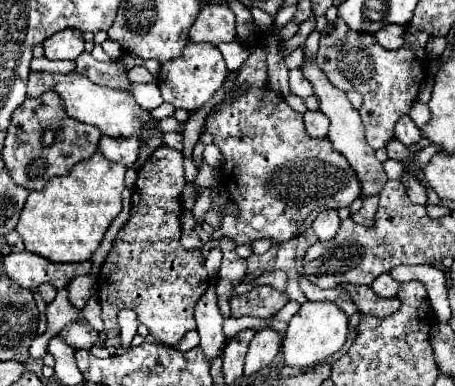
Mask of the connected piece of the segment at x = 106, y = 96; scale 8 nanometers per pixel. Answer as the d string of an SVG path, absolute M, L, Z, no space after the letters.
M30 73L28 97L40 97L48 87L58 89L58 93L62 95L68 117L74 117L76 121L82 121L82 123L88 123L88 125L94 125L102 131L102 135L108 135L108 137L138 137L140 143L144 143L144 145L140 147L140 157L138 157L136 169L142 169L144 163L152 159L154 151L164 147L164 139L162 139L164 131L156 127L158 119L154 119L150 111L144 111L134 101L132 93L128 93L126 89L112 89L112 87L96 85L88 77L82 77L82 75L76 75L76 73L68 73L68 75Z

